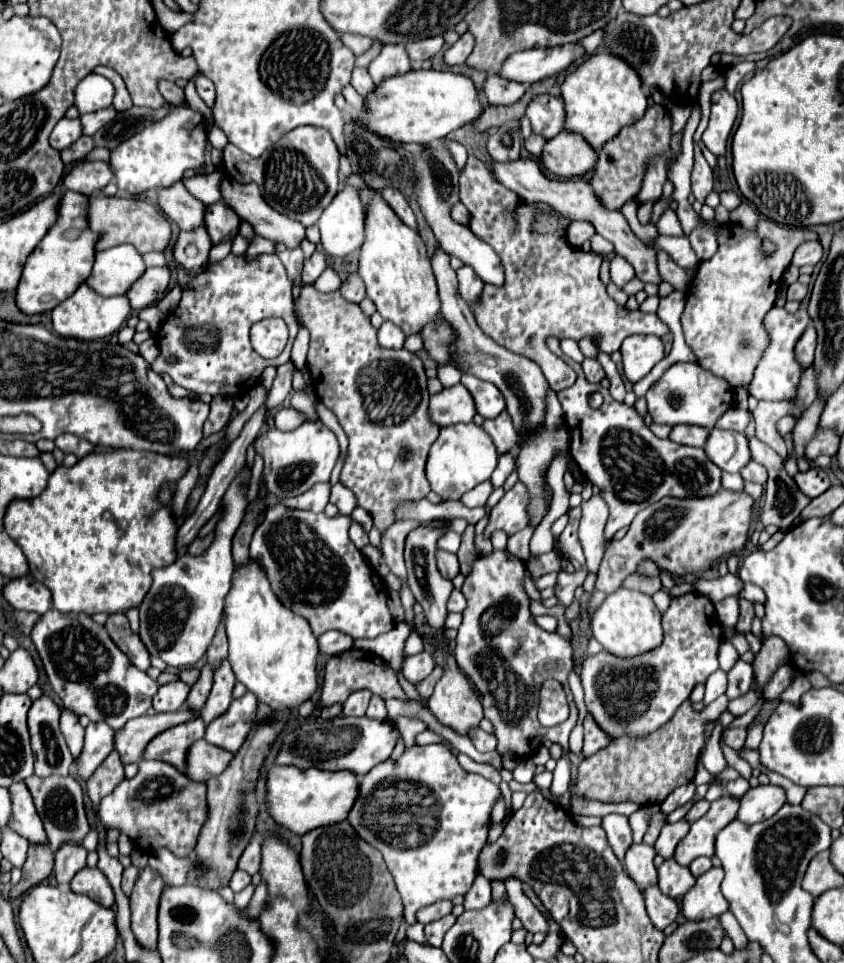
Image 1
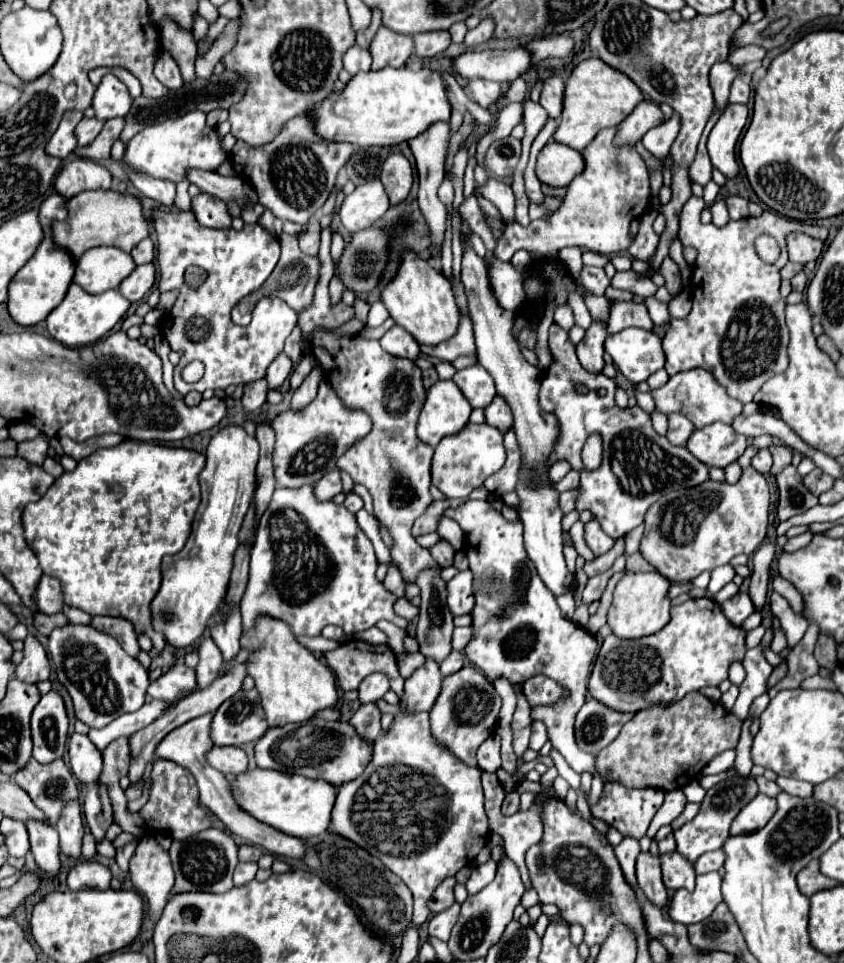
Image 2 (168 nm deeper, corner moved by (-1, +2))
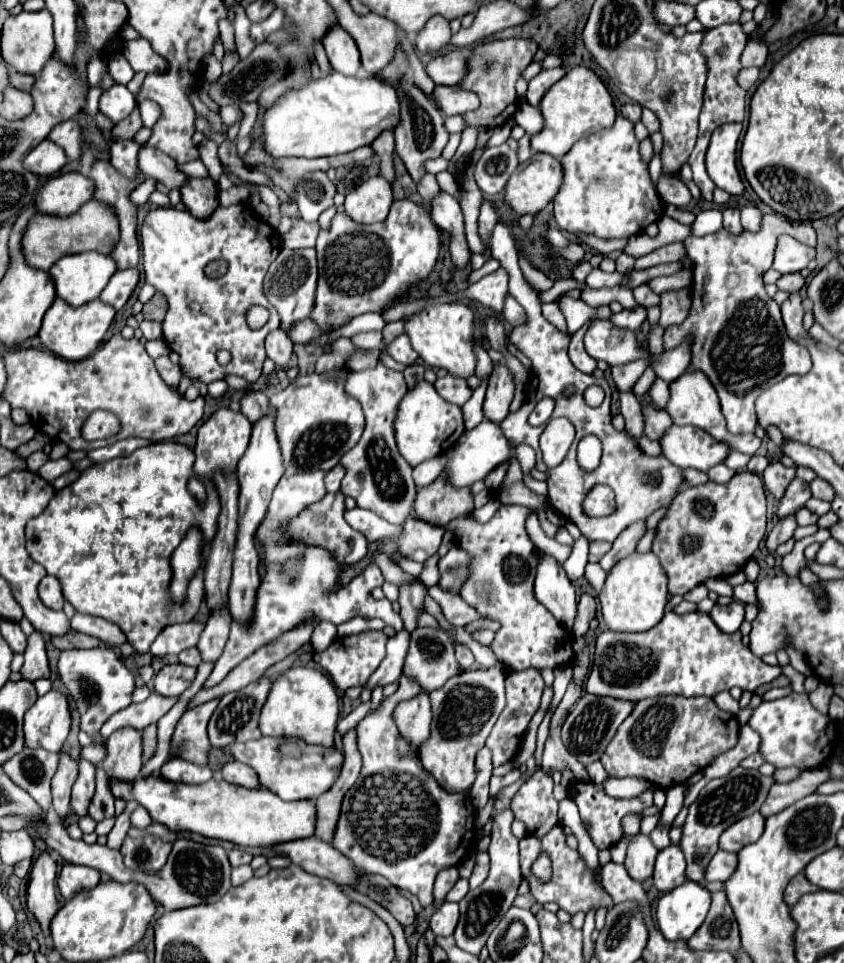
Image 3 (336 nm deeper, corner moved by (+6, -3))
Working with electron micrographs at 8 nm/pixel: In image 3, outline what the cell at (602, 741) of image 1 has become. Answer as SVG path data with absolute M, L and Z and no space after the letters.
M583 694L577 704L573 706L571 714L567 716L563 728L561 728L561 738L565 748L585 766L591 762L599 760L601 754L605 752L607 744L615 736L615 730L621 726L621 722L631 714L633 704L629 702L617 702L615 698L597 698L591 694Z

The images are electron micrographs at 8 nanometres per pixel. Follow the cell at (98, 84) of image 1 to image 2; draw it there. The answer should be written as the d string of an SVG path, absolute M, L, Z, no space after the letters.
M108 73L96 87L92 107L96 111L96 117L100 117L100 121L124 117L132 107L132 97L124 87L124 83L118 77L112 77L112 73Z

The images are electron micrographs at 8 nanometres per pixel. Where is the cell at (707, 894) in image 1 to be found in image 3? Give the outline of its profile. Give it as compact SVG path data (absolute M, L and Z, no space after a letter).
M687 880L663 894L657 902L657 924L669 940L689 940L703 924L711 904L711 892L701 882Z

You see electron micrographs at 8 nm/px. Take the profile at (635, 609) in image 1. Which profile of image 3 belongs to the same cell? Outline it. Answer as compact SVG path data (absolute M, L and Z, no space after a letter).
M633 552L629 558L617 562L617 566L613 566L613 570L607 574L605 588L599 596L603 622L613 632L647 632L661 622L667 598L667 578L657 558L651 552Z

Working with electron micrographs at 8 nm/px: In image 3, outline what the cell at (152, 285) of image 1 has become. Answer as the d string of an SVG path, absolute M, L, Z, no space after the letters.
M129 268L129 270L117 270L117 274L113 274L113 278L109 280L109 284L105 286L105 290L101 292L101 302L111 304L115 310L121 310L129 296L133 294L135 286L139 282L139 270L137 268Z

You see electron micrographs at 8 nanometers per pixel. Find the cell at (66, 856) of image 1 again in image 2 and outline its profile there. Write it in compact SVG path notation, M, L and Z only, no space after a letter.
M70 801L56 823L56 831L60 833L60 849L64 855L80 857L80 845L84 835L82 825L82 805L78 801Z

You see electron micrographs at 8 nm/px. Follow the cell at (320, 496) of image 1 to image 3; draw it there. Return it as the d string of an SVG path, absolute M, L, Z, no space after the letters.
M337 464L333 470L329 470L329 472L325 474L325 490L327 490L327 492L337 492L339 486L341 486L343 474L345 474L345 470L343 470L343 466L339 466L339 464Z

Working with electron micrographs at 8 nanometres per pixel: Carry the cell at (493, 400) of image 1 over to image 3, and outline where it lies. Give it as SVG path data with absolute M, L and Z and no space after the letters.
M447 374L443 378L437 378L435 388L437 388L441 398L445 398L447 402L457 404L457 406L463 406L473 396L473 390L469 388L467 380L451 376L451 374Z

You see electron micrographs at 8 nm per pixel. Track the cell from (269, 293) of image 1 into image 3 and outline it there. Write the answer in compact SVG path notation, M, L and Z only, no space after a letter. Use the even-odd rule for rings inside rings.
M235 204L229 208L217 208L213 218L207 218L205 222L193 218L187 210L179 210L175 206L165 206L151 210L143 224L141 224L141 246L143 246L143 272L145 272L145 282L151 284L157 292L163 292L169 300L169 312L163 320L163 336L169 348L179 354L179 368L181 374L203 382L211 384L215 380L225 380L229 374L241 376L249 382L257 382L261 376L261 368L265 362L265 338L269 332L279 328L279 314L269 306L267 298L261 294L261 284L267 274L269 264L277 258L279 254L279 236L277 230L271 230L271 226L263 220L259 220L247 206ZM211 260L225 260L227 272L215 280L205 276L205 266ZM253 306L263 306L269 310L269 320L263 328L251 330L247 324L247 312ZM219 350L229 350L231 352L231 362L227 366L221 366L217 362L217 352Z

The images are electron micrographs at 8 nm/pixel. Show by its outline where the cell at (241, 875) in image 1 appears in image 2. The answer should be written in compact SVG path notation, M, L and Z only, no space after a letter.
M238 863L236 871L234 871L234 885L244 885L244 883L252 881L256 871L258 871L256 863Z

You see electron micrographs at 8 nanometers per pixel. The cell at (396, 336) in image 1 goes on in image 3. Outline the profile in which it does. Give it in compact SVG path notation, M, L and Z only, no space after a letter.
M405 334L397 336L391 344L387 344L387 350L385 350L393 360L401 362L401 364L415 364L417 360L417 352L411 348L411 342L409 338L405 338Z

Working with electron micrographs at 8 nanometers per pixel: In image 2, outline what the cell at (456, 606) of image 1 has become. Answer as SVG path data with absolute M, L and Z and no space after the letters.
M460 571L446 583L448 591L448 609L454 617L466 615L474 607L474 593L472 593L472 573Z

